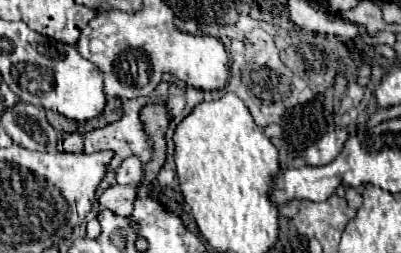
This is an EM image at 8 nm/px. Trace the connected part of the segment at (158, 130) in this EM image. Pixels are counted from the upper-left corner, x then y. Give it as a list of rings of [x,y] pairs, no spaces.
[[[164,102],[160,104],[148,104],[142,108],[142,122],[146,124],[146,132],[154,144],[154,154],[152,160],[144,166],[145,179],[137,188],[137,197],[143,198],[150,194],[147,186],[156,180],[160,168],[166,162],[166,128],[170,124],[170,114],[168,114],[168,106]]]

